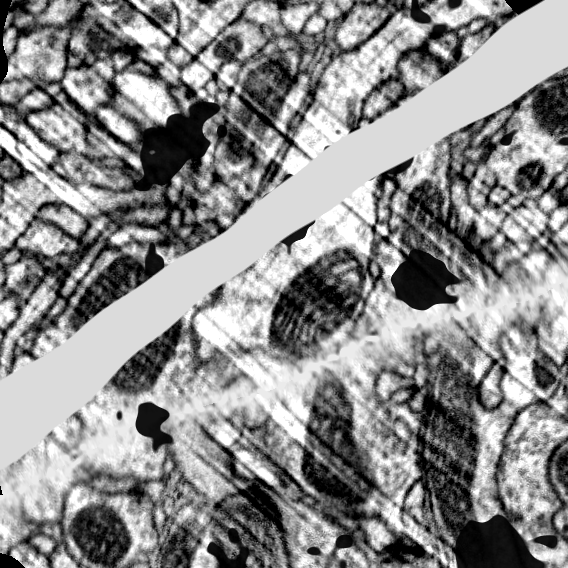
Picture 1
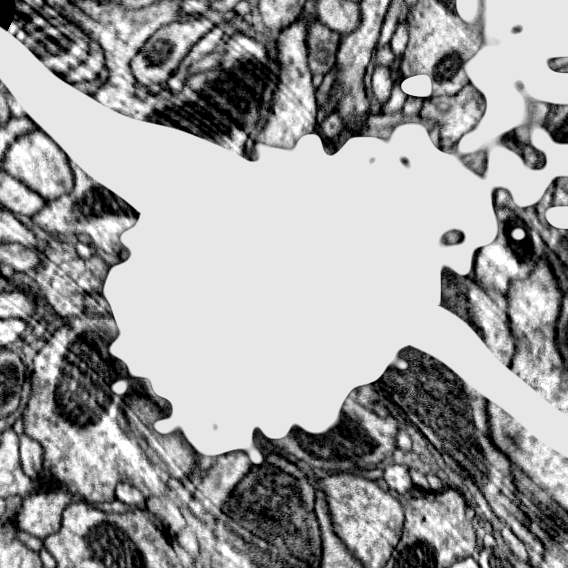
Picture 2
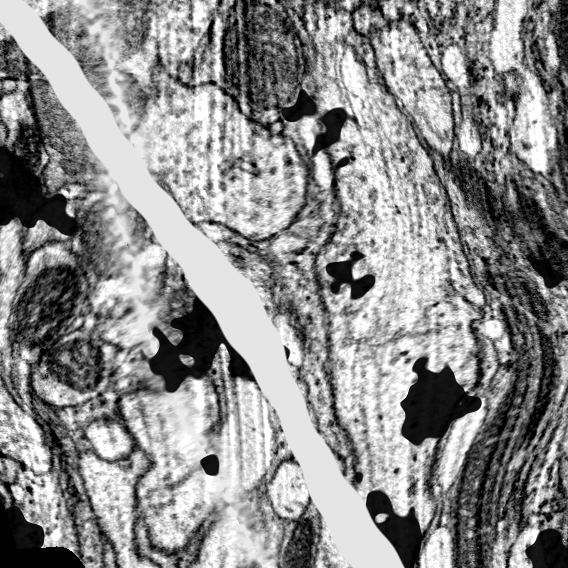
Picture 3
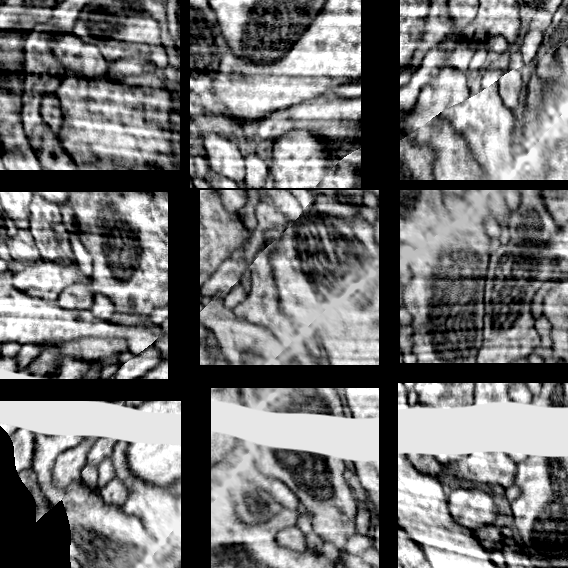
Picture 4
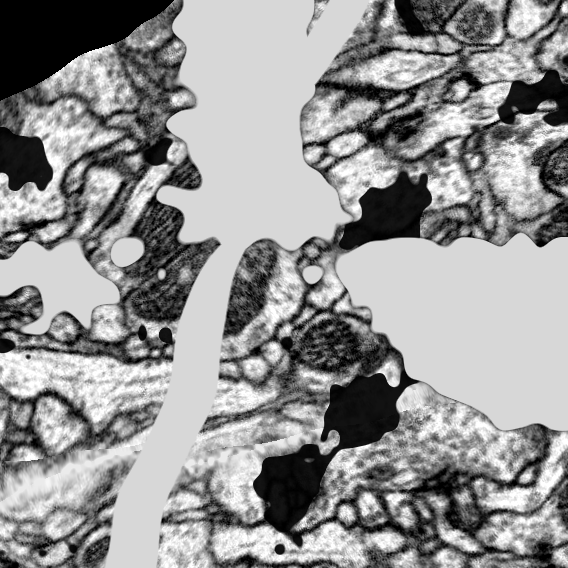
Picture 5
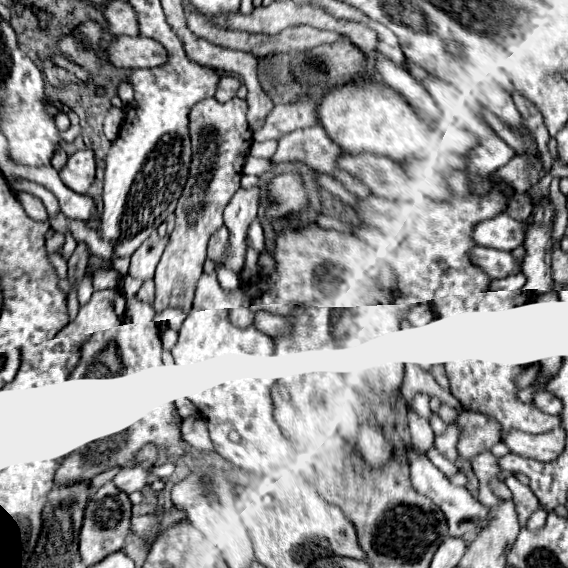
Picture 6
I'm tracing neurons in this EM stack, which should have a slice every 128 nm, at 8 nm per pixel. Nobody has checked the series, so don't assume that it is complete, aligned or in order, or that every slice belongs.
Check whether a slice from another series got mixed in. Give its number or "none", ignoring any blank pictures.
3

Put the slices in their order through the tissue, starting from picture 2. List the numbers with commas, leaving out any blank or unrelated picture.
2, 1, 4, 5, 6

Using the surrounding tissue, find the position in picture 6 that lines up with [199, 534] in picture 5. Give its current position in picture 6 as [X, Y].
[415, 45]

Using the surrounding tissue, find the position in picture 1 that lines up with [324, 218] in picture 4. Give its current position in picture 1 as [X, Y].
[306, 342]

